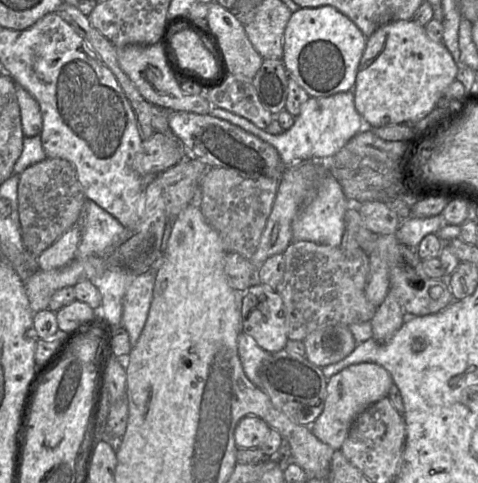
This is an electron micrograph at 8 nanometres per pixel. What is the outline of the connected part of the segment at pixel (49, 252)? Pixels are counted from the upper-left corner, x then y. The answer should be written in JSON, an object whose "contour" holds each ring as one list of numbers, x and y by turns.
{"contour":[[74,224,37,257,37,268,52,270,63,267,77,256,81,238,79,224]]}

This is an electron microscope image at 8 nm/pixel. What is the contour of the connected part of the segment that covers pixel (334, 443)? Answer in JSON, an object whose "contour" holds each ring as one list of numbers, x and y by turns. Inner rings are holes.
{"contour":[[363,362,341,370,328,379,324,409,311,425,312,433,333,450,340,450,356,417,372,404,388,396,393,384,389,372,376,363]]}

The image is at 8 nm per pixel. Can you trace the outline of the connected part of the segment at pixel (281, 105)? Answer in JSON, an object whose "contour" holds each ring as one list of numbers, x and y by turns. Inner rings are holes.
{"contour":[[263,59,252,84,262,105,278,114,285,108,289,74,282,60]]}

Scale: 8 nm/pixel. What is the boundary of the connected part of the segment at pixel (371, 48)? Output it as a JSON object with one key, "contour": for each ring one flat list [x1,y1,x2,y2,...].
{"contour":[[412,20,386,24,366,38,352,90,355,108,365,127,419,121,429,115,436,108,441,92,458,74,458,66,445,45,430,39,425,28]]}

